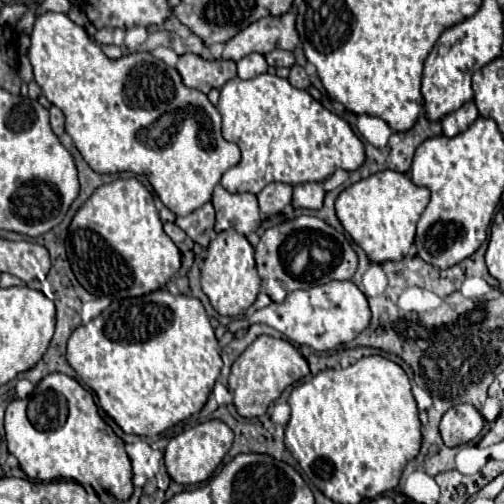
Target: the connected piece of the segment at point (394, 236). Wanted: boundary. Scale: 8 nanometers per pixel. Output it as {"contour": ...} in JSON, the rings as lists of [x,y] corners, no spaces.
{"contour":[[[379,171],[343,189],[335,201],[337,217],[351,239],[375,263],[399,261],[413,245],[415,225],[429,203],[429,191],[417,187],[407,175],[395,171]]]}

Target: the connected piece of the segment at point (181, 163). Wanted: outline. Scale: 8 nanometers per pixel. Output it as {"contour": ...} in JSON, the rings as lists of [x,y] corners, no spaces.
{"contour":[[[45,13],[41,17],[37,17],[37,23],[33,27],[33,33],[31,33],[31,47],[29,47],[29,61],[33,65],[33,71],[35,71],[35,81],[39,83],[43,95],[49,99],[49,103],[57,105],[63,115],[65,115],[65,131],[71,135],[75,147],[81,151],[83,159],[87,161],[87,165],[91,165],[91,169],[95,169],[97,173],[135,173],[135,175],[143,175],[147,177],[147,181],[151,183],[153,191],[157,193],[157,197],[163,201],[163,205],[173,211],[175,215],[189,215],[193,213],[195,209],[203,207],[207,201],[211,201],[211,195],[213,195],[213,187],[221,181],[223,173],[227,169],[231,169],[233,165],[239,163],[241,159],[241,151],[235,143],[229,143],[223,139],[221,135],[221,115],[217,111],[217,107],[207,99],[205,93],[201,93],[199,89],[191,89],[183,83],[179,71],[175,67],[169,67],[165,65],[161,59],[153,57],[151,53],[147,51],[139,51],[139,53],[129,53],[129,55],[123,55],[119,59],[109,59],[101,47],[89,39],[89,35],[85,33],[83,27],[79,27],[77,23],[73,23],[65,13]]]}

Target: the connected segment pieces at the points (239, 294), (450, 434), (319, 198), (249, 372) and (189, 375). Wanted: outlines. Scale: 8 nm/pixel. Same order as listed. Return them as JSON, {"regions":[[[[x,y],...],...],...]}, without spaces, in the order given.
{"regions":[[[[229,229],[221,231],[207,247],[207,257],[201,267],[201,289],[209,297],[213,309],[219,315],[243,315],[253,303],[259,293],[261,279],[255,269],[255,259],[253,259],[253,247],[245,239],[245,235]]],[[[455,405],[443,415],[439,431],[447,447],[457,447],[475,439],[481,433],[483,425],[485,421],[473,405]]],[[[313,181],[313,183],[299,183],[293,187],[293,205],[305,207],[305,209],[321,209],[323,207],[323,181]]],[[[257,337],[233,363],[229,375],[229,389],[235,397],[235,407],[241,417],[259,417],[267,411],[269,403],[273,403],[289,385],[309,375],[309,365],[303,355],[285,339],[275,337]]],[[[167,289],[125,299],[117,307],[105,309],[87,325],[77,327],[67,343],[67,361],[81,381],[97,393],[103,411],[125,433],[145,437],[159,435],[193,413],[199,413],[223,367],[219,343],[201,301],[195,297],[171,295]]]]}

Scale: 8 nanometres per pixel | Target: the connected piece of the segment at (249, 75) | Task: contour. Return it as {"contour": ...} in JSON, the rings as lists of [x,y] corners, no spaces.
{"contour":[[[249,53],[249,55],[245,55],[245,57],[237,63],[237,75],[239,75],[241,79],[253,79],[253,77],[265,73],[267,67],[269,67],[269,65],[267,65],[267,61],[265,61],[265,55],[261,55],[261,53]]]}

